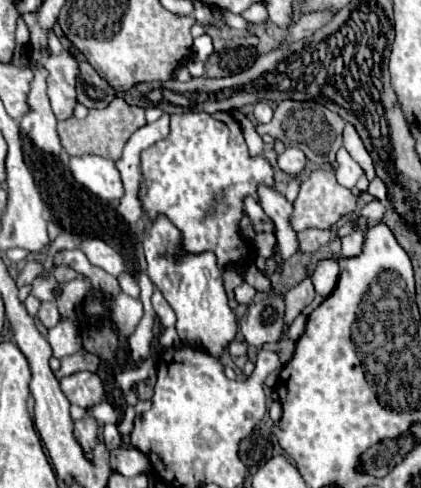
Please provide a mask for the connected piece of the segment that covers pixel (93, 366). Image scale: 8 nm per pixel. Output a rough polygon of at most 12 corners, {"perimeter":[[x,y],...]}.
{"perimeter":[[81,349],[61,359],[55,375],[65,377],[77,371],[97,371],[103,359]]}

